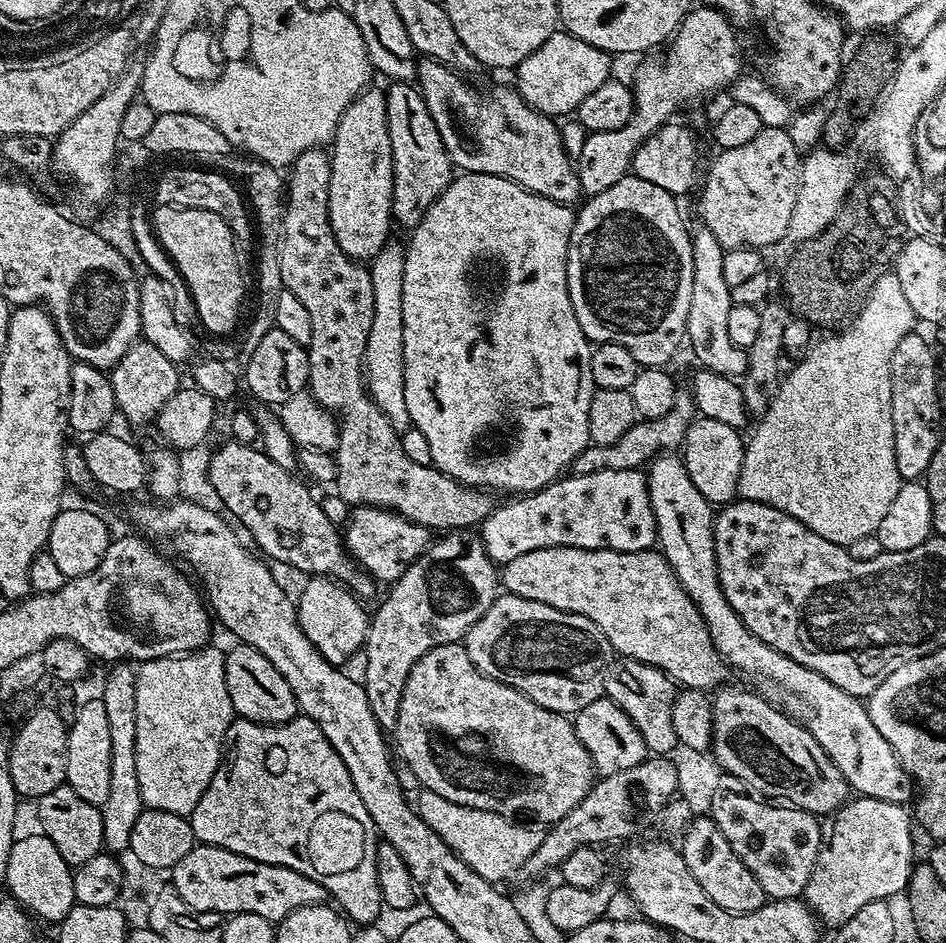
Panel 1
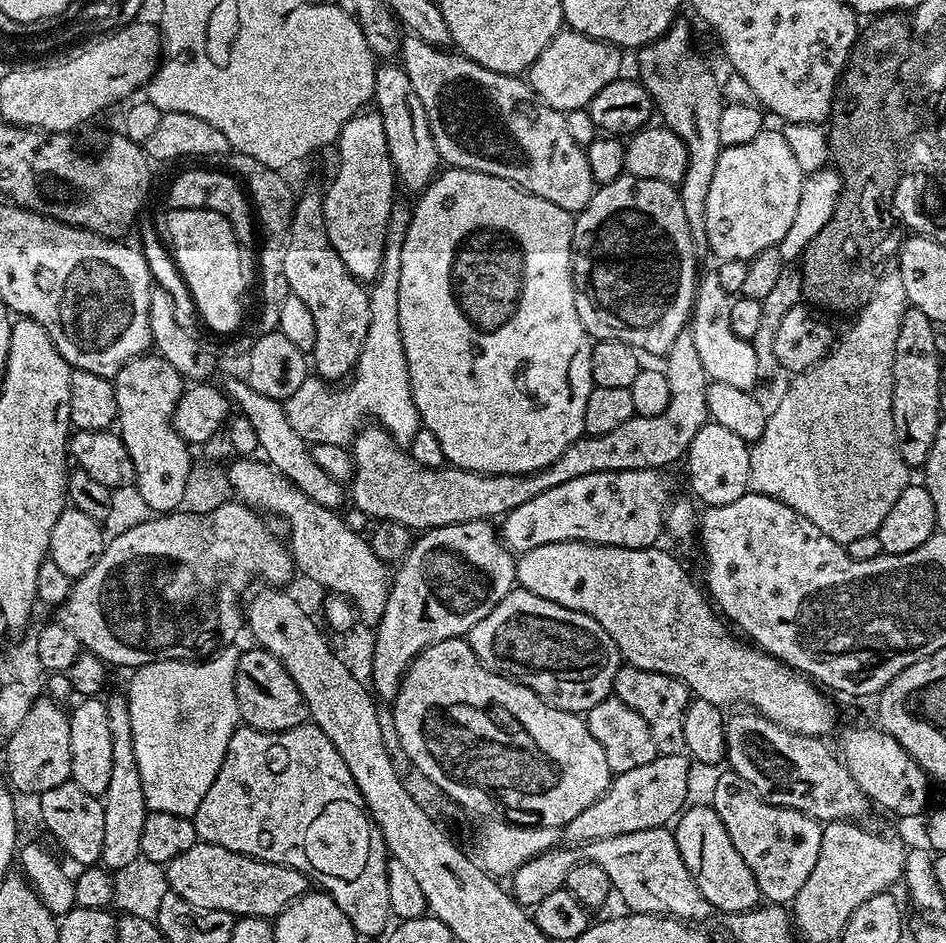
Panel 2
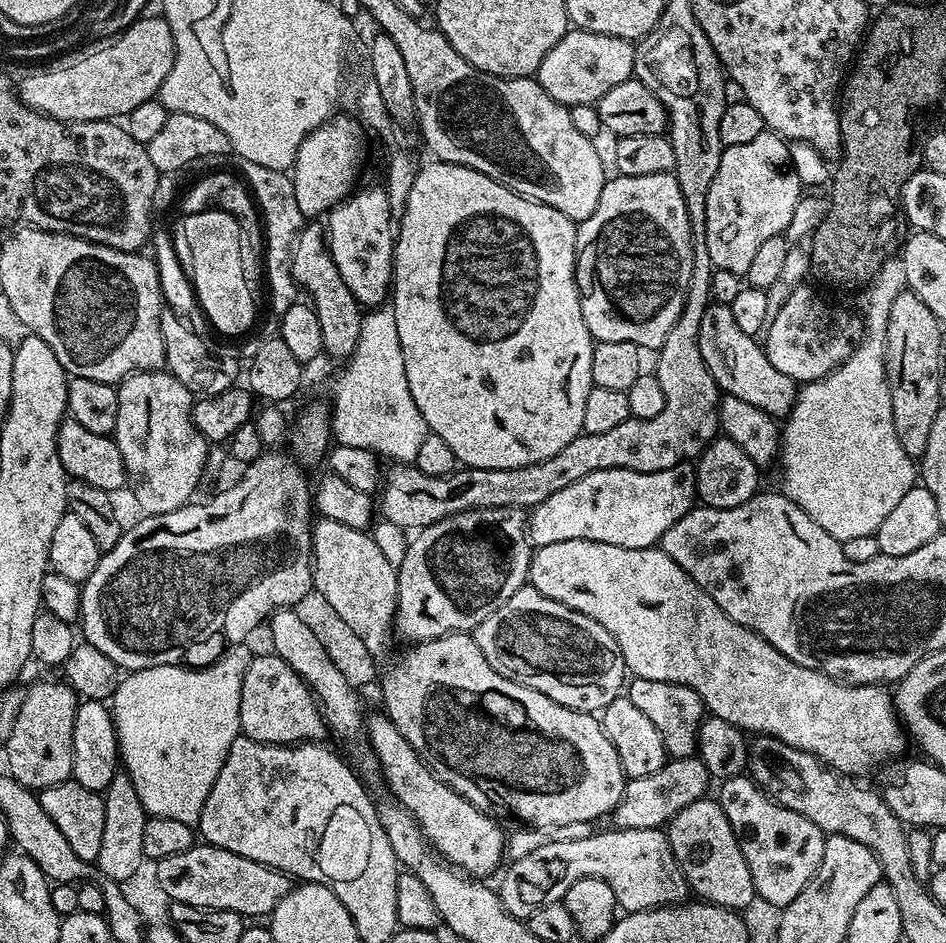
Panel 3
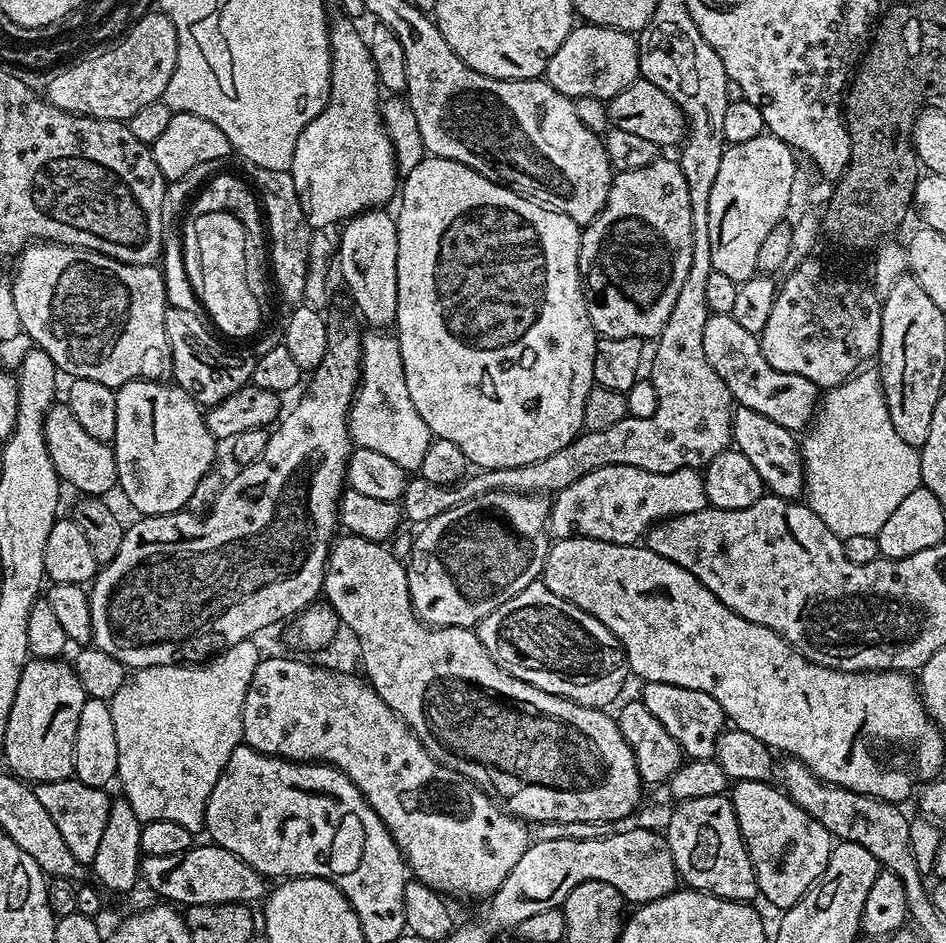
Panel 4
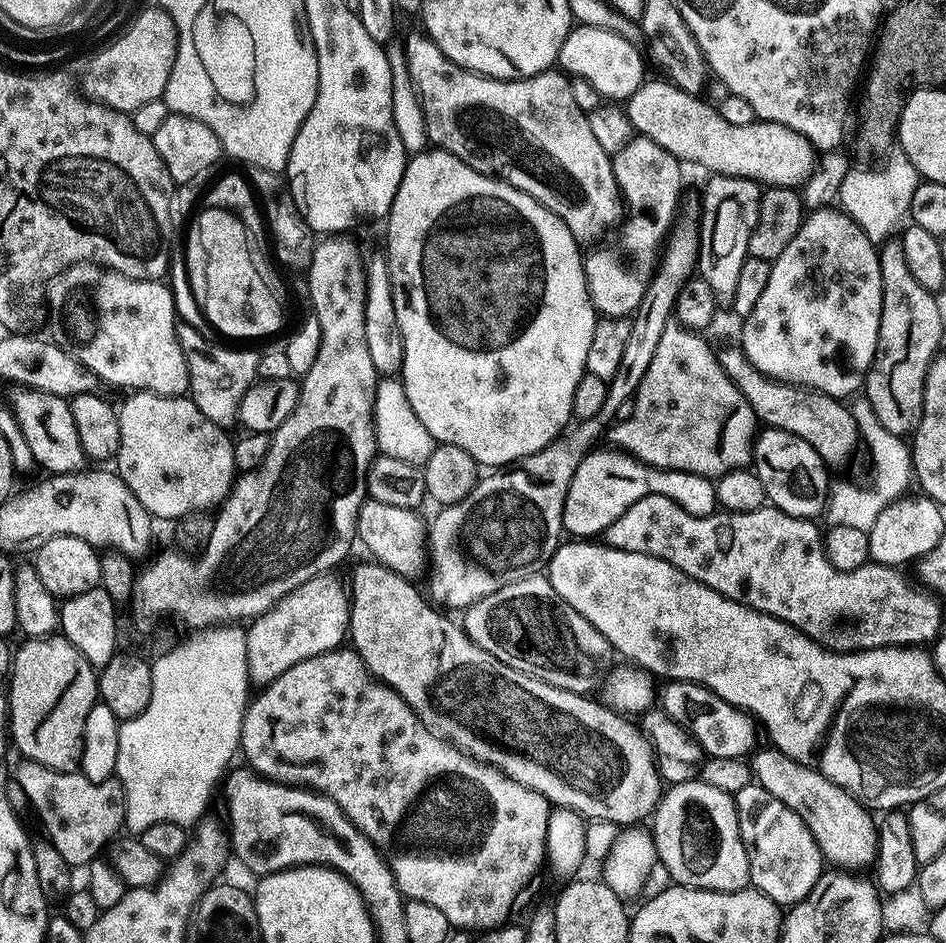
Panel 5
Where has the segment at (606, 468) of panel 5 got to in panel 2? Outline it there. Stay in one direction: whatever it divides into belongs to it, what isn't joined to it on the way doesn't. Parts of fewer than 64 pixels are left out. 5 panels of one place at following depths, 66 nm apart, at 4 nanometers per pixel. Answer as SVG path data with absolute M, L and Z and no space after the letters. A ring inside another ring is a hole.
M651 468L626 470L625 472L599 472L574 478L574 482L562 482L530 502L522 502L518 510L509 512L502 520L502 539L513 553L529 552L534 546L557 544L578 540L581 544L609 544L615 548L651 548L665 531L664 513L670 503L665 473Z

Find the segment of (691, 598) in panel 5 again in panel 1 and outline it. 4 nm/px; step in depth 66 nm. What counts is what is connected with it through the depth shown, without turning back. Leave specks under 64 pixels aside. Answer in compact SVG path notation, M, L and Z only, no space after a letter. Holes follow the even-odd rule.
M539 548L503 565L502 588L505 593L542 602L563 612L582 614L606 634L613 653L629 660L646 662L672 677L677 685L715 690L725 683L730 669L718 654L698 606L682 590L674 570L659 550L615 552L609 548Z

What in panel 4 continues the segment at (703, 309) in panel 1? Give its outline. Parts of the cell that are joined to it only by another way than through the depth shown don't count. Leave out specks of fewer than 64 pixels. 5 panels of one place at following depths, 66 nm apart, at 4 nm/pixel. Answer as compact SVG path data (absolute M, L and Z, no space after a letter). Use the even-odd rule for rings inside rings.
M731 314L709 315L706 330L702 330L702 350L706 350L706 362L710 362L714 372L726 383L739 407L755 410L791 432L808 426L810 416L819 405L820 389L808 378L770 366L762 354L757 334L738 326Z

